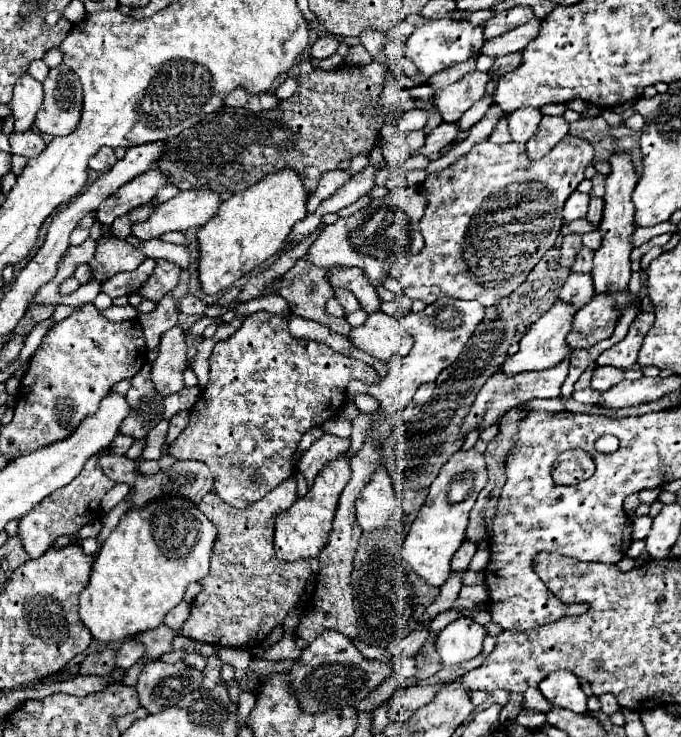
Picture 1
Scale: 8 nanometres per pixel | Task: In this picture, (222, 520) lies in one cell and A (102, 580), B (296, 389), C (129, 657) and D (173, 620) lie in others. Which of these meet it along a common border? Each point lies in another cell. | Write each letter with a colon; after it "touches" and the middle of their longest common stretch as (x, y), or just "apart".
A: touches (214, 542)
B: touches (253, 501)
C: touches (143, 646)
D: touches (182, 624)

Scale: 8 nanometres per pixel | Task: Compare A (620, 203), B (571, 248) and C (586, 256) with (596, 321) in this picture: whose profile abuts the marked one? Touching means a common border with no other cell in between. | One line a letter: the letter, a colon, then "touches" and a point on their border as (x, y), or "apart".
A: touches (611, 290)
B: apart
C: apart

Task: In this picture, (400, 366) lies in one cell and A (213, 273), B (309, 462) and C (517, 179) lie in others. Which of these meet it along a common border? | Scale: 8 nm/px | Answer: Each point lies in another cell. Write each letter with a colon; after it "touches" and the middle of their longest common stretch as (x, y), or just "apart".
A: apart
B: apart
C: touches (458, 299)

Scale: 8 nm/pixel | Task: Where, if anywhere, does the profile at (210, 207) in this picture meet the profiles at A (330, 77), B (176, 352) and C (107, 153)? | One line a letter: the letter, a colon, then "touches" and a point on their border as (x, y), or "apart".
A: touches (202, 186)
B: apart
C: apart

